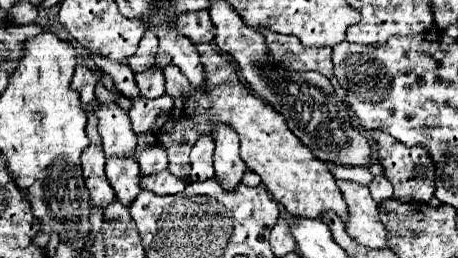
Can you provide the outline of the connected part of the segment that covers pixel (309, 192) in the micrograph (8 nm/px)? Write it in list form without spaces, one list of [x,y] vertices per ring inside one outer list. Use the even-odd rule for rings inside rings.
[[[197,43],[197,53],[201,53],[201,65],[205,69],[205,89],[197,89],[181,73],[177,65],[167,65],[165,75],[165,93],[173,97],[173,111],[169,121],[157,131],[157,145],[167,151],[169,173],[187,179],[189,169],[189,151],[195,145],[197,137],[213,133],[215,123],[227,123],[233,127],[241,141],[241,159],[247,169],[257,173],[273,199],[281,203],[287,213],[295,217],[319,219],[325,211],[335,211],[343,221],[347,221],[347,205],[343,195],[331,175],[329,167],[323,161],[317,161],[287,127],[285,119],[265,101],[255,97],[237,77],[235,65],[227,61],[227,55],[221,55],[211,43]]]

